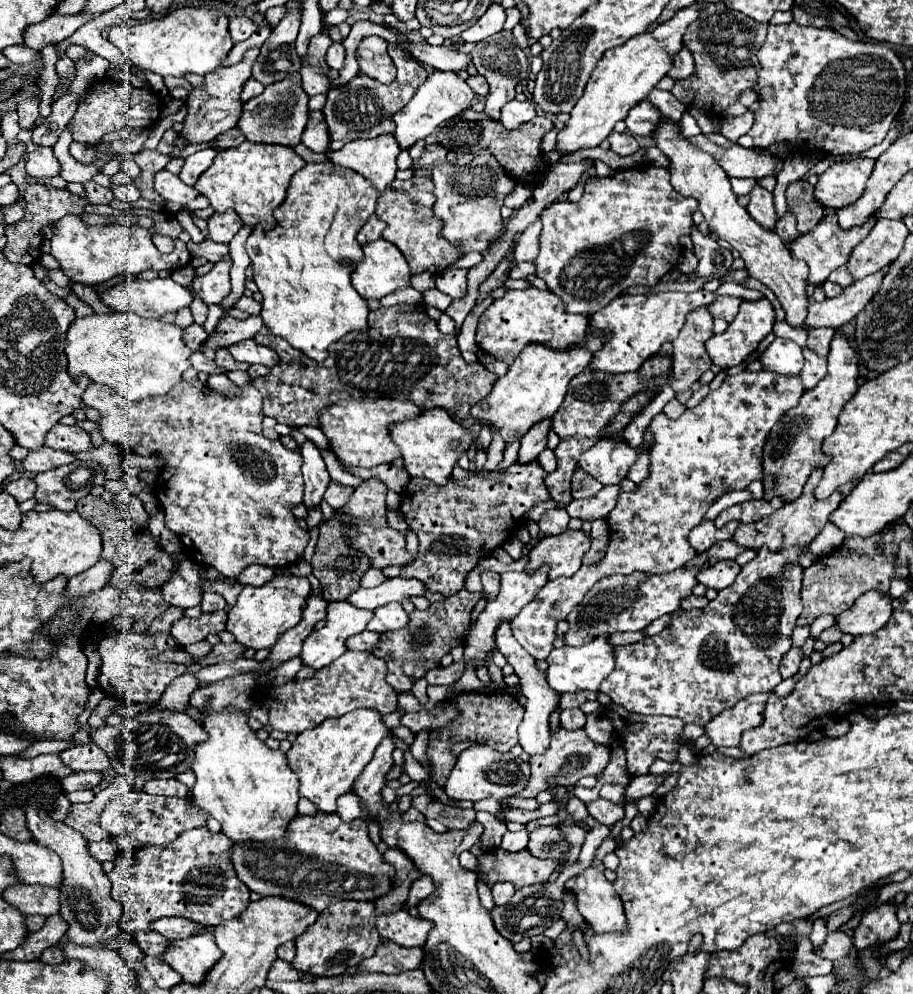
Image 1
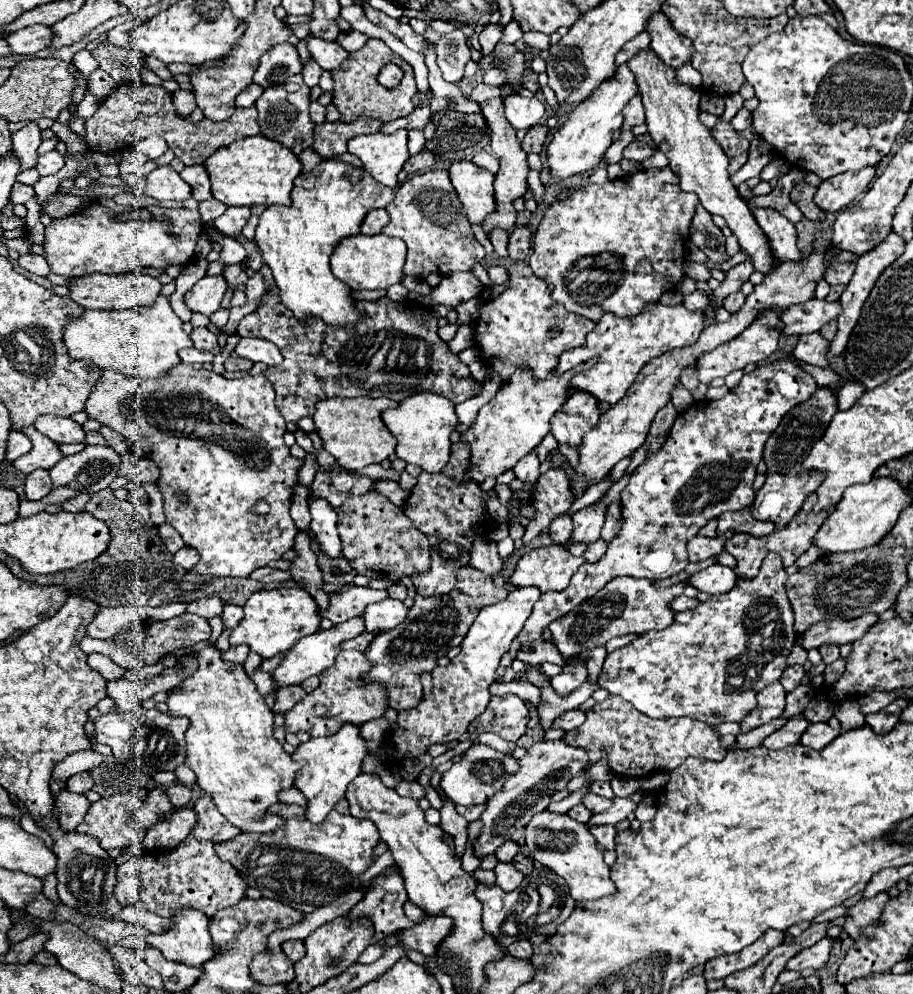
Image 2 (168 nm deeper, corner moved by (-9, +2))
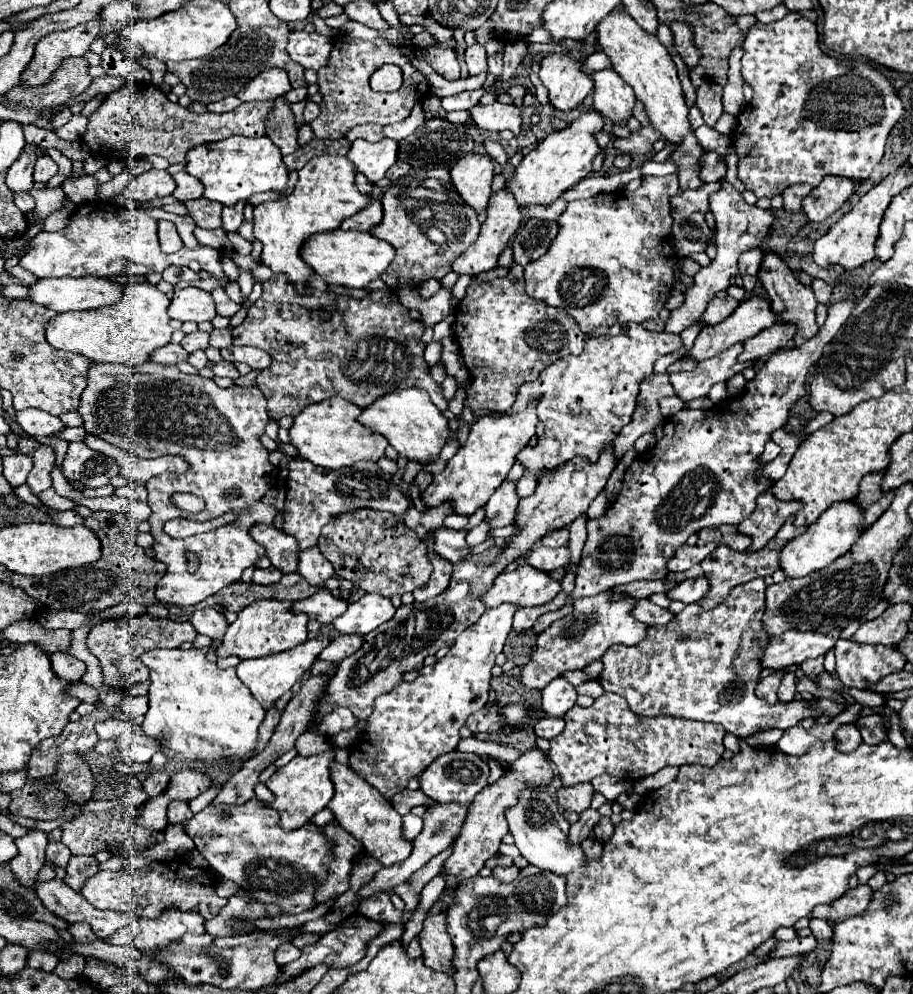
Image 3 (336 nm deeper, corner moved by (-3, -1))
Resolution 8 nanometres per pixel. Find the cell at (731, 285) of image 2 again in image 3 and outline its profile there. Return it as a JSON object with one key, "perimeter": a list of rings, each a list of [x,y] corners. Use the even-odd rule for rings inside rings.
{"perimeter":[[[754,247],[746,253],[742,253],[740,259],[738,259],[738,275],[740,277],[746,275],[746,273],[756,275],[756,271],[760,267],[760,261],[762,261],[762,249],[760,247]]]}

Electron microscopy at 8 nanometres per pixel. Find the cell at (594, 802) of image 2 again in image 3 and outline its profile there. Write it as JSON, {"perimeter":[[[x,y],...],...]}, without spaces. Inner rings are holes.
{"perimeter":[[[578,783],[574,787],[562,787],[558,791],[558,801],[564,809],[582,813],[590,807],[594,795],[594,787],[590,783]]]}

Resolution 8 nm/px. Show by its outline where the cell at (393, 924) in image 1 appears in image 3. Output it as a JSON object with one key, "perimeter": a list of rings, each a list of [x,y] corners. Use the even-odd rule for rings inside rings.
{"perimeter":[[[446,913],[428,917],[418,937],[420,937],[420,947],[424,951],[424,965],[434,971],[448,973],[452,969],[454,947],[446,931]]]}

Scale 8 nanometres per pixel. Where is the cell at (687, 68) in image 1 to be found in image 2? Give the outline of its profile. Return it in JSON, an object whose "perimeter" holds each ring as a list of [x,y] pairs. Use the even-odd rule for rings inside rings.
{"perimeter":[[[658,12],[654,16],[650,16],[648,24],[646,24],[646,32],[650,34],[652,42],[650,46],[654,48],[654,52],[658,52],[658,56],[674,68],[680,68],[684,62],[690,60],[692,56],[692,42],[684,36],[680,36],[670,20]]]}

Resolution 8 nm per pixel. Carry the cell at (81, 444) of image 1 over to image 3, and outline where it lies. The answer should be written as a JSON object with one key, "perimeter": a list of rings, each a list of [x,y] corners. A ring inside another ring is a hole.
{"perimeter":[[[40,409],[18,411],[16,421],[20,423],[22,431],[26,431],[32,437],[50,437],[50,435],[56,435],[64,429],[64,425],[58,417],[48,415],[46,411],[40,411]]]}

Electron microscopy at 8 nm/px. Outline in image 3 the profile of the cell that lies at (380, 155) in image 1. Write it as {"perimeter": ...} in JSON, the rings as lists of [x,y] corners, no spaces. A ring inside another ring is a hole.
{"perimeter":[[[382,139],[378,143],[370,141],[354,141],[348,155],[346,155],[356,171],[364,173],[370,183],[376,183],[384,179],[386,171],[398,161],[398,141],[394,139]]]}

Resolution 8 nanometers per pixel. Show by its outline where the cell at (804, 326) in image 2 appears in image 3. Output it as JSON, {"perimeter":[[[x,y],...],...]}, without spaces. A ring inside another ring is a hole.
{"perimeter":[[[776,323],[774,327],[768,327],[766,331],[760,331],[758,335],[746,339],[740,361],[754,361],[764,355],[770,355],[784,347],[788,341],[792,341],[794,335],[796,327],[790,327],[790,323]]]}

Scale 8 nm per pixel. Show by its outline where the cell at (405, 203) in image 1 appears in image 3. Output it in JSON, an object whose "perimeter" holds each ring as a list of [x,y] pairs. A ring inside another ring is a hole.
{"perimeter":[[[436,169],[432,173],[434,181],[412,181],[410,183],[394,183],[382,197],[384,219],[370,233],[382,241],[388,241],[396,247],[396,257],[390,267],[382,273],[382,281],[390,289],[414,287],[430,277],[442,279],[452,271],[454,259],[462,255],[468,245],[478,237],[480,223],[472,207],[466,207],[458,191],[454,189],[448,169]],[[436,227],[444,235],[452,235],[444,243],[434,243],[428,237],[428,231]]]}

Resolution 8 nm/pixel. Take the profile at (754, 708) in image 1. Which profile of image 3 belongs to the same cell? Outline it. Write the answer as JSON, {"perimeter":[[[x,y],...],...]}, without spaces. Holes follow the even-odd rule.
{"perimeter":[[[776,673],[776,675],[768,675],[768,677],[764,677],[764,679],[758,683],[758,687],[756,687],[758,697],[764,699],[764,701],[768,701],[770,705],[778,703],[776,691],[778,691],[778,687],[780,687],[780,679],[782,679],[782,673]]]}

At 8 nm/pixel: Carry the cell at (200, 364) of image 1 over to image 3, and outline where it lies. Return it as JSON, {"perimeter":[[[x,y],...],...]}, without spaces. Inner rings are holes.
{"perimeter":[[[170,343],[168,347],[162,347],[162,349],[154,351],[150,359],[154,363],[162,363],[162,365],[178,365],[182,361],[188,361],[188,353],[180,345]]]}

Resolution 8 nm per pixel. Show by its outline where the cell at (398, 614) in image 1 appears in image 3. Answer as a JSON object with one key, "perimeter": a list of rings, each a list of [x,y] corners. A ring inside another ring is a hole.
{"perimeter":[[[364,595],[358,601],[350,603],[346,613],[334,619],[334,627],[338,633],[356,633],[366,635],[380,627],[382,623],[390,621],[396,613],[396,607],[390,603],[388,597],[382,595]]]}

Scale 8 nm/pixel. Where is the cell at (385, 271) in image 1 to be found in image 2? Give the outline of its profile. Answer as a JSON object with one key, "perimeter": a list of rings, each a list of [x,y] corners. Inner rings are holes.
{"perimeter":[[[356,234],[340,240],[336,244],[332,256],[330,256],[330,268],[332,274],[348,284],[350,288],[366,288],[366,290],[386,290],[392,284],[398,284],[402,280],[402,266],[406,260],[406,244],[400,238],[390,238],[386,234]]]}

